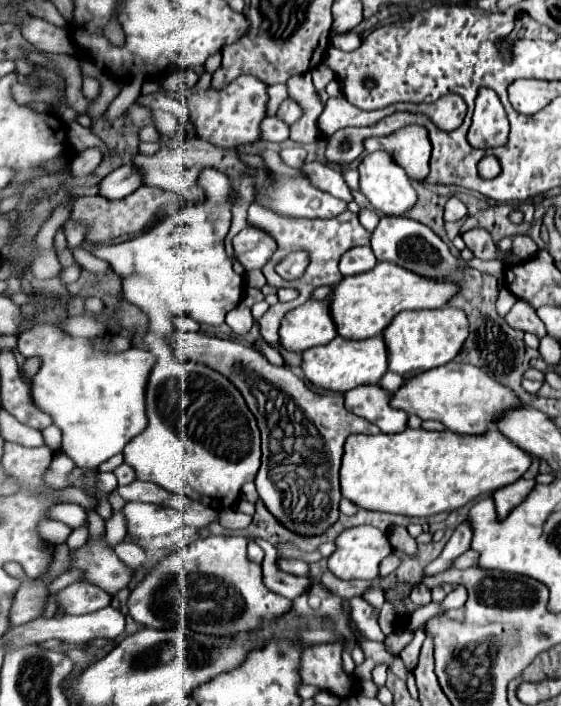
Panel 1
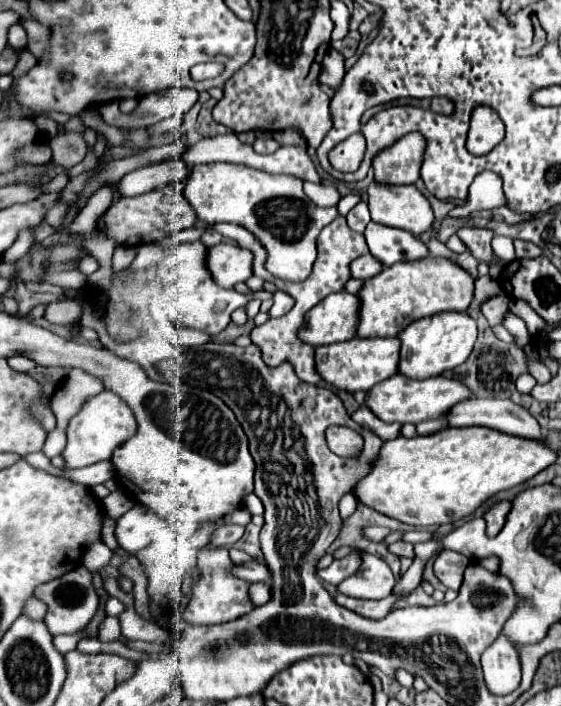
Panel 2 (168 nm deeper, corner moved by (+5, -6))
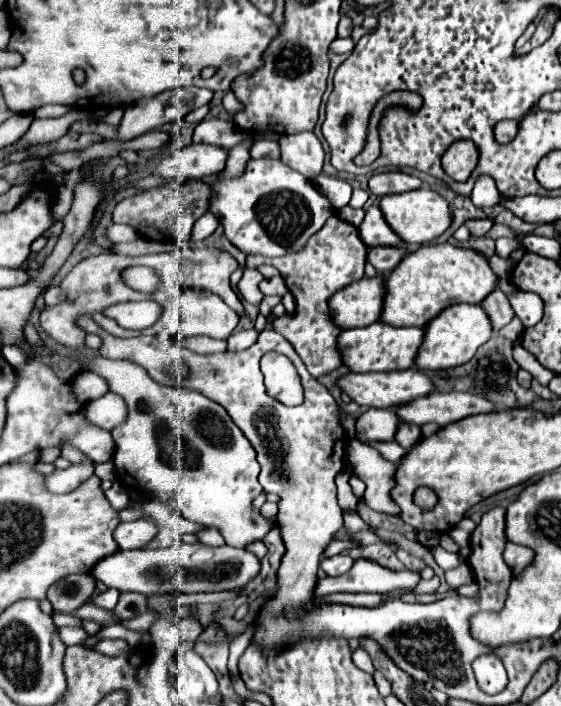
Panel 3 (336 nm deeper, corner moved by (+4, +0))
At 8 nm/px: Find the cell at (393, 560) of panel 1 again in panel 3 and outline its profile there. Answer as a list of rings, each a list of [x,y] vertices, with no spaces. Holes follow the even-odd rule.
[[[360,559],[354,567],[340,577],[318,579],[314,587],[316,597],[330,593],[388,593],[394,589],[414,589],[420,575],[412,571],[388,571],[372,561]]]

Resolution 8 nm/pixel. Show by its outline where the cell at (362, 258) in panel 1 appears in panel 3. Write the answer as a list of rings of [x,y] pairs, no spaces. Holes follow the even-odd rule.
[[[378,245],[370,251],[368,261],[376,267],[378,273],[390,273],[406,255],[406,247],[386,247],[386,245]]]

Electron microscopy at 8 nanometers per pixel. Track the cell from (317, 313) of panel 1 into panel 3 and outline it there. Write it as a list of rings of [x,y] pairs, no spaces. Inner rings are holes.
[[[384,275],[364,277],[336,291],[330,299],[334,323],[342,329],[366,327],[380,319],[384,305]]]

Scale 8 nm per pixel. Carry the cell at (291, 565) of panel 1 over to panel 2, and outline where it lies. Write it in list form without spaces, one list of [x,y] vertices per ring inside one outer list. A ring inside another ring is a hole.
[[[249,561],[245,565],[235,565],[233,573],[239,579],[245,579],[249,583],[257,583],[257,581],[271,583],[271,569],[265,563],[259,563],[259,561]]]

